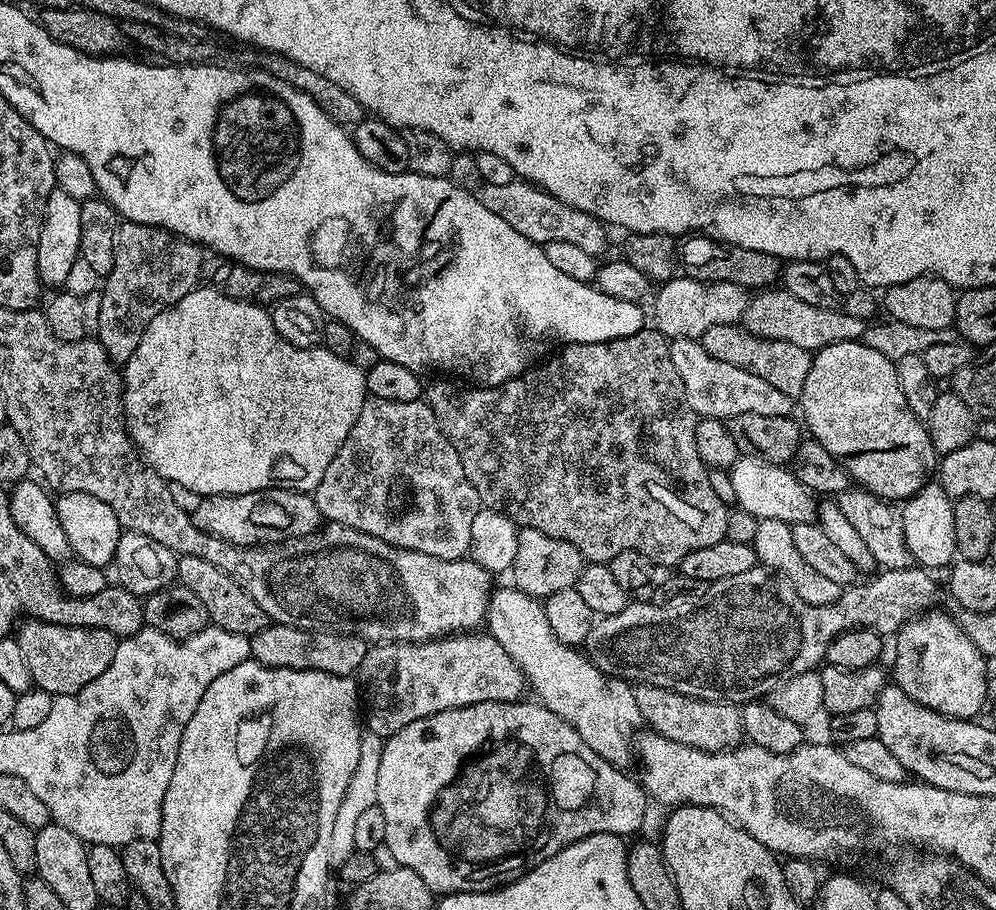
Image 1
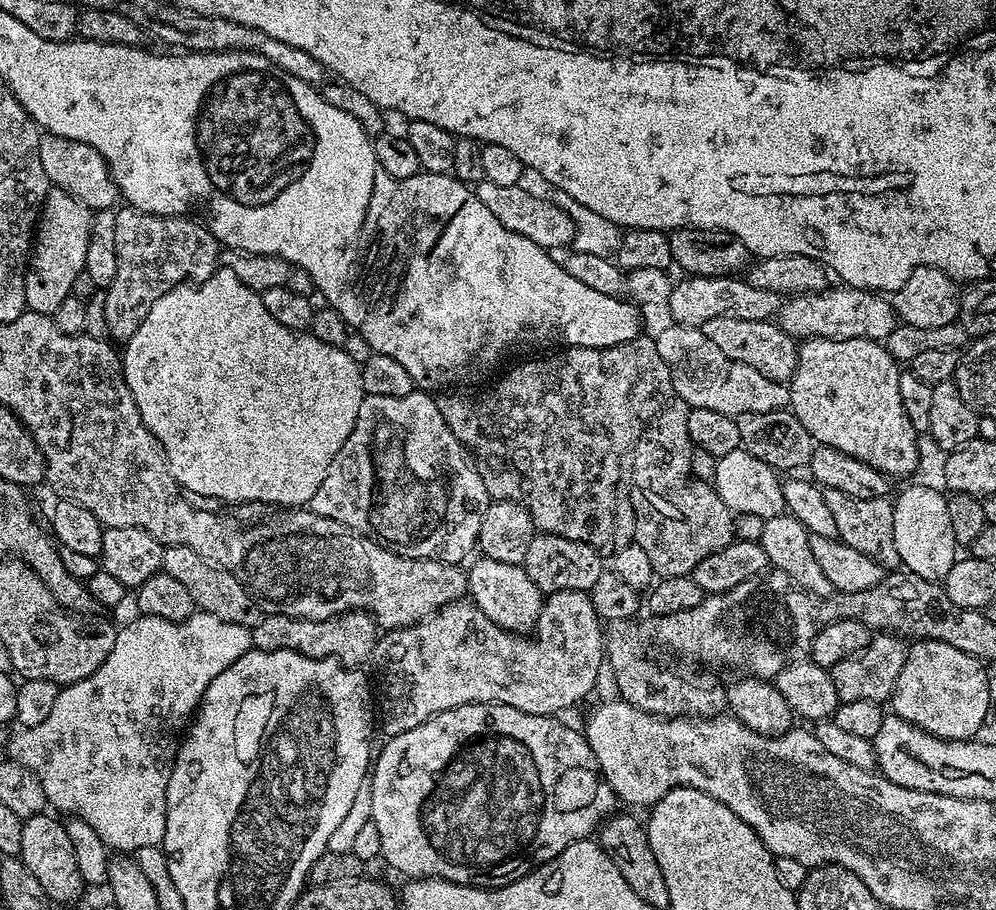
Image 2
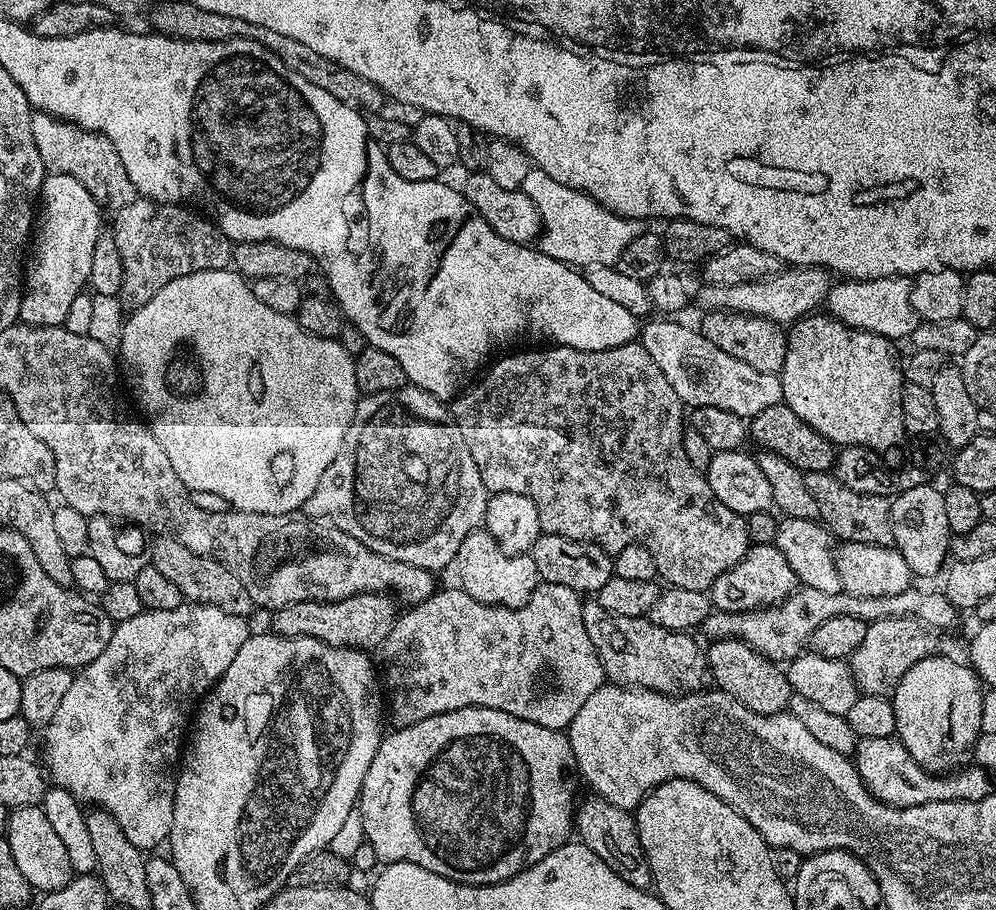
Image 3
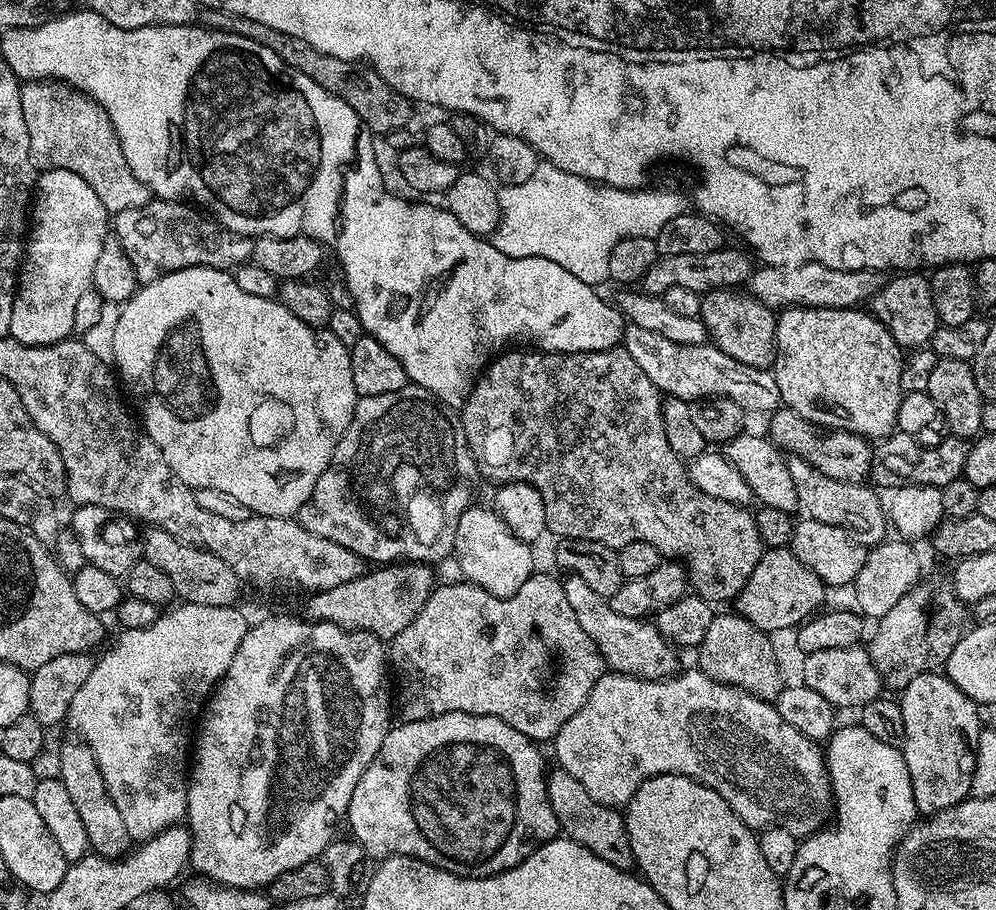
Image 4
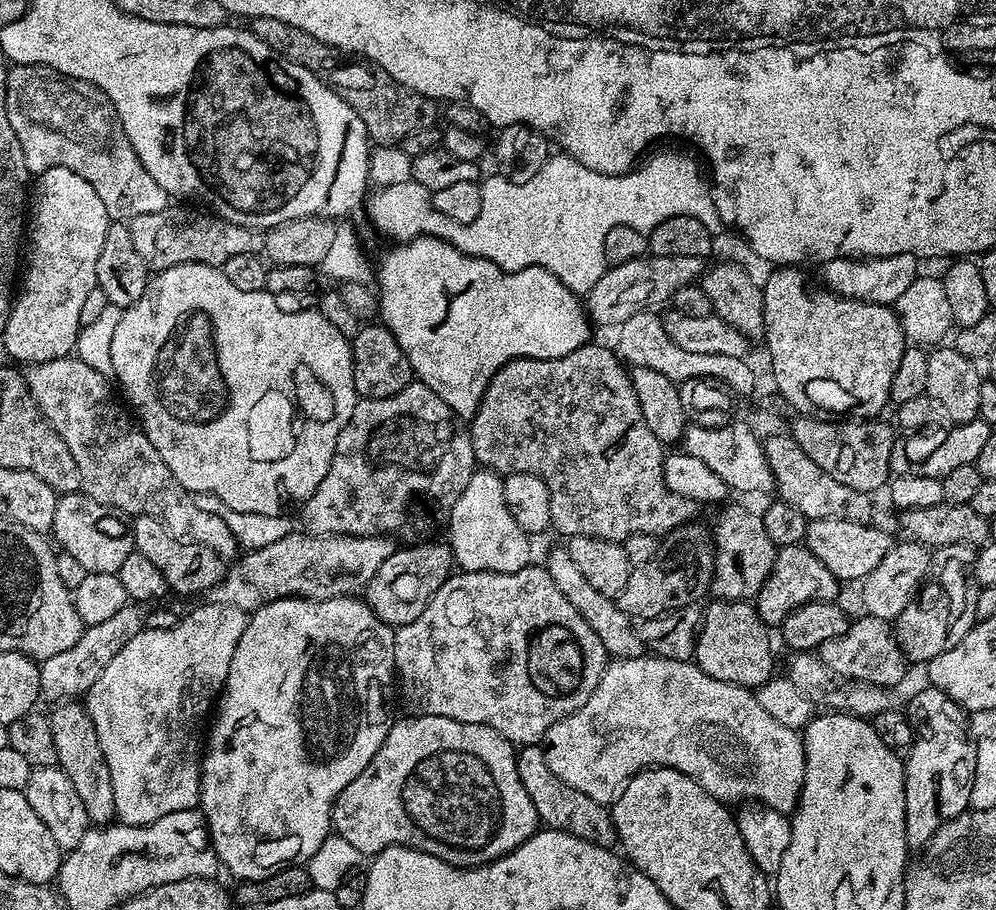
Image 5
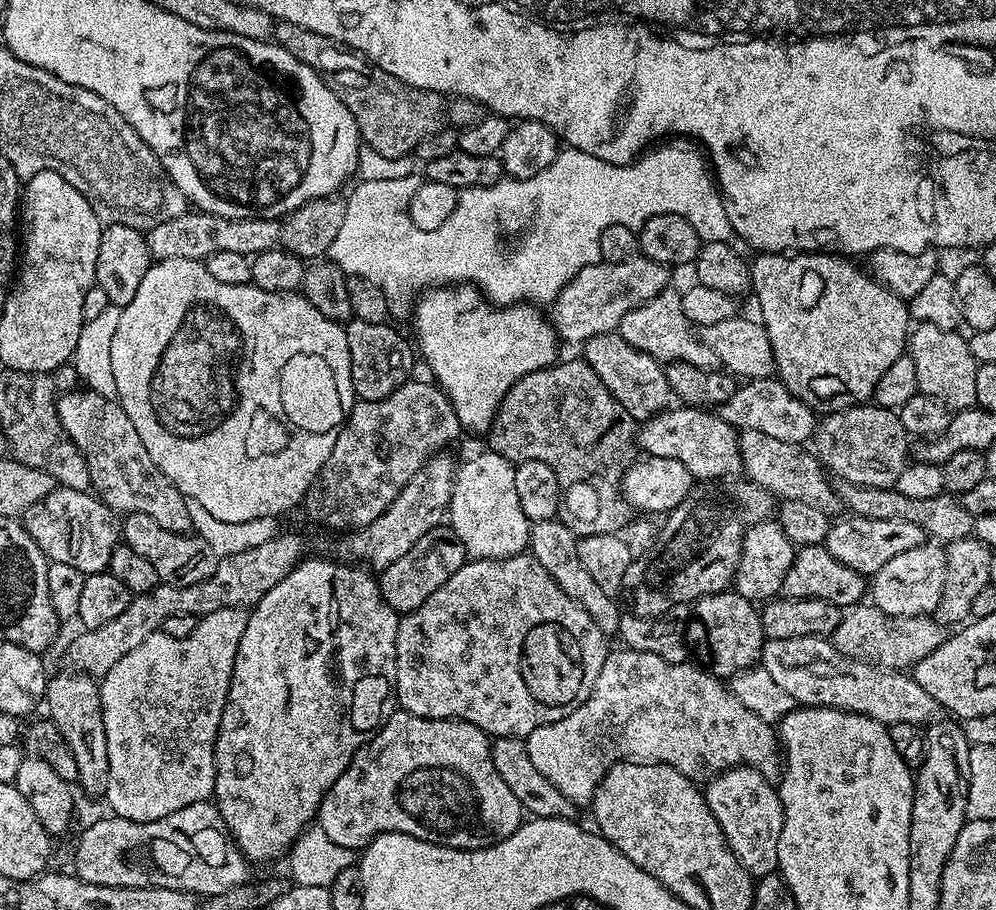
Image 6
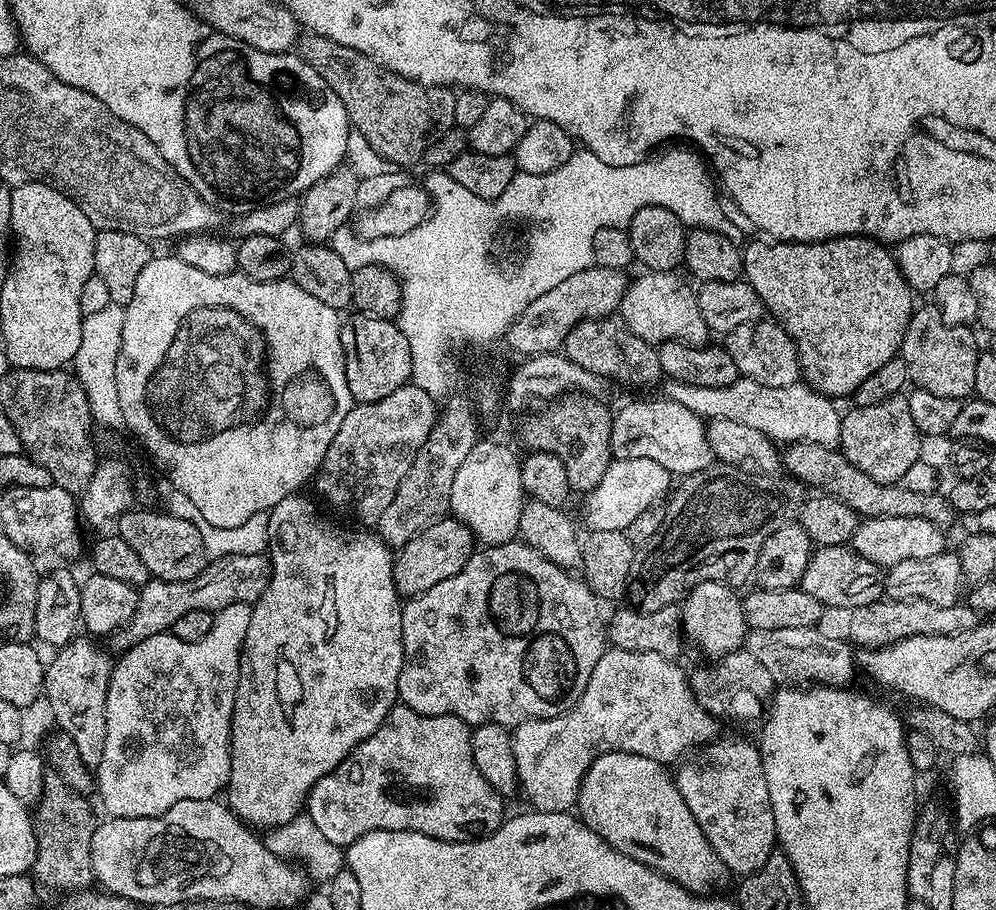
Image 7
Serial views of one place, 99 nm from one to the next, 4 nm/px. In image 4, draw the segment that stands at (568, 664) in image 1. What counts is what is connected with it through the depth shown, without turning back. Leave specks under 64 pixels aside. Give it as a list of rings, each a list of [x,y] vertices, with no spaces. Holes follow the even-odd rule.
[[[468,507],[458,518],[456,527],[454,556],[456,552],[456,564],[464,575],[461,577],[495,596],[512,596],[522,587],[522,582],[537,571],[538,564],[532,557],[533,545],[519,540],[491,507],[476,507]]]

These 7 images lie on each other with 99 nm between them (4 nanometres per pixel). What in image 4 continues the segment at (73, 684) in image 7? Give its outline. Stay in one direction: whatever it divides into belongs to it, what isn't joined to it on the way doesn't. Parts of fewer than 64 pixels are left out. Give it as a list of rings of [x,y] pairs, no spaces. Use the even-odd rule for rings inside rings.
[[[71,738],[60,748],[60,772],[58,779],[66,786],[74,807],[82,817],[82,826],[86,826],[88,847],[97,856],[117,859],[133,847],[132,835],[126,830],[126,822],[122,822],[122,814],[118,814],[118,806],[114,806],[114,798],[110,798],[106,782],[102,778],[102,770],[84,741]]]

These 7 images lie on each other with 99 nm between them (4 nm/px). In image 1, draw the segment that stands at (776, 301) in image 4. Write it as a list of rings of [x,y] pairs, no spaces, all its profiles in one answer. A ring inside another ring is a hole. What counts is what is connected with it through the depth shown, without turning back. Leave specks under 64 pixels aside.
[[[680,274],[670,280],[665,280],[659,285],[656,292],[656,301],[650,308],[650,316],[654,321],[657,332],[668,337],[669,341],[674,340],[699,340],[710,326],[722,326],[723,324],[740,324],[746,314],[746,306],[750,299],[750,292],[747,288],[740,288],[737,284],[730,282],[709,282],[707,280],[691,280],[689,276]]]

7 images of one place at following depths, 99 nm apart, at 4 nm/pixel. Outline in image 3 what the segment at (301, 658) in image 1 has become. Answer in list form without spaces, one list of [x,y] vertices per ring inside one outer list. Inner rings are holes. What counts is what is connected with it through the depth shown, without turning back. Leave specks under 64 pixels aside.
[[[363,592],[341,600],[307,600],[290,602],[271,613],[271,631],[286,638],[318,638],[339,648],[376,650],[386,642],[386,634],[394,626],[398,615],[398,604],[387,592]]]

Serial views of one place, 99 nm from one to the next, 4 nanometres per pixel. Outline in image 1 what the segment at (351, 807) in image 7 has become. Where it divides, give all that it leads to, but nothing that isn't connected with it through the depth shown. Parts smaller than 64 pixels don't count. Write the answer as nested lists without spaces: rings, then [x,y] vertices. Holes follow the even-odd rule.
[[[482,702],[471,704],[461,708],[442,710],[438,714],[430,714],[430,718],[418,718],[418,722],[410,722],[398,734],[387,737],[382,750],[382,763],[378,769],[378,798],[376,804],[386,817],[386,838],[384,844],[390,846],[397,865],[402,868],[414,870],[430,886],[433,894],[447,894],[450,892],[491,892],[497,888],[503,888],[506,884],[512,884],[518,878],[522,878],[534,866],[546,862],[558,850],[586,838],[590,834],[614,834],[621,838],[635,837],[644,819],[648,816],[648,804],[650,797],[644,791],[639,779],[632,780],[627,771],[621,770],[616,765],[606,762],[558,714],[554,714],[543,704],[531,702]]]

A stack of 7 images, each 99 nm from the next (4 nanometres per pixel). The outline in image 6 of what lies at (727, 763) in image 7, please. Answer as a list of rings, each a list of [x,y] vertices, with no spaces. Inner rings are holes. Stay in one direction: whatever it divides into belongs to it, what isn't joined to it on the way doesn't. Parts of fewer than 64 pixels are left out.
[[[743,766],[715,773],[707,784],[708,788],[703,789],[704,800],[710,806],[718,826],[722,826],[722,834],[738,862],[742,862],[742,866],[753,878],[773,875],[778,869],[778,838],[782,838],[784,821],[784,807],[780,801],[777,785],[769,777],[762,775],[757,768]]]

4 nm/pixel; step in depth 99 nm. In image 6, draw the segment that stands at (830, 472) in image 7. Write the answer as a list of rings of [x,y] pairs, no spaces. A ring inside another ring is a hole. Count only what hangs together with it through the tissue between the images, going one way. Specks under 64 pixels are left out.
[[[845,480],[835,485],[836,494],[841,503],[849,508],[847,511],[862,518],[899,518],[902,522],[914,522],[914,526],[922,526],[925,537],[936,542],[961,540],[972,535],[971,516],[955,495],[945,494],[938,498],[906,498],[906,494],[896,491],[895,487],[875,488],[874,486],[858,486]]]

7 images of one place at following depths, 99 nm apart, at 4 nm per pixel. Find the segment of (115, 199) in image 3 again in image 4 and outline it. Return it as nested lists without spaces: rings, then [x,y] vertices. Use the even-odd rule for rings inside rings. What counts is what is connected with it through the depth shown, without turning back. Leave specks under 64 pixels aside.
[[[29,80],[21,83],[20,97],[22,118],[26,118],[26,130],[30,134],[32,159],[37,165],[45,169],[70,170],[86,178],[94,194],[102,198],[102,206],[106,206],[109,214],[148,204],[148,188],[134,178],[134,170],[130,170],[122,154],[122,142],[114,130],[114,122],[110,122],[100,103],[79,88],[59,80]]]

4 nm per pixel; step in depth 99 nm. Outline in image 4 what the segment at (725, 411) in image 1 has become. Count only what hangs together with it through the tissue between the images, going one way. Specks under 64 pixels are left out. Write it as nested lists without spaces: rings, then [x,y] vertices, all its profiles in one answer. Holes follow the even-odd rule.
[[[642,326],[625,327],[622,346],[628,351],[630,358],[634,358],[638,366],[642,366],[646,376],[665,397],[677,396],[695,402],[721,396],[730,402],[738,402],[738,406],[742,406],[748,414],[768,414],[781,407],[778,382],[769,369],[745,366],[718,347],[708,344],[679,344],[654,330],[642,330]]]

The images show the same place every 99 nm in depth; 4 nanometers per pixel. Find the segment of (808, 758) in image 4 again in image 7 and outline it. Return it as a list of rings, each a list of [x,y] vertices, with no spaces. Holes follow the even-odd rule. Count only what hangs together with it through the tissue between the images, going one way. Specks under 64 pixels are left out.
[[[609,647],[602,658],[598,658],[598,666],[594,666],[594,674],[590,674],[590,682],[586,682],[586,690],[574,707],[554,718],[528,720],[516,727],[512,732],[512,749],[516,759],[516,777],[520,779],[519,791],[522,796],[524,792],[535,811],[572,812],[576,808],[580,783],[586,770],[592,761],[607,752],[638,754],[659,764],[672,766],[689,750],[717,739],[717,717],[709,714],[698,702],[692,693],[689,677],[686,672],[684,676],[676,663],[675,659],[662,654]]]

